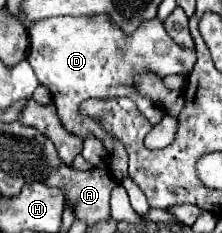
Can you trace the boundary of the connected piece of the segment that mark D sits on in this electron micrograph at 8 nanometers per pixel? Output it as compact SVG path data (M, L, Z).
M92 16L92 18L46 18L36 20L28 24L28 54L26 60L34 68L34 74L42 86L46 86L54 98L54 106L58 108L58 116L64 122L68 130L84 138L88 132L92 132L96 138L100 138L108 150L108 168L116 182L120 182L128 196L132 208L146 216L150 206L144 198L144 192L130 180L128 176L128 152L124 144L118 138L110 138L110 132L104 130L104 126L90 116L84 116L82 120L76 118L80 114L80 104L90 98L114 98L114 96L128 96L136 102L140 114L150 122L158 124L162 118L162 108L154 104L152 100L140 96L132 86L134 72L152 70L158 76L166 74L190 74L192 66L196 64L196 54L192 50L180 48L164 30L162 22L154 18L152 22L144 22L132 36L126 36L120 28L112 26L108 18L104 16Z

